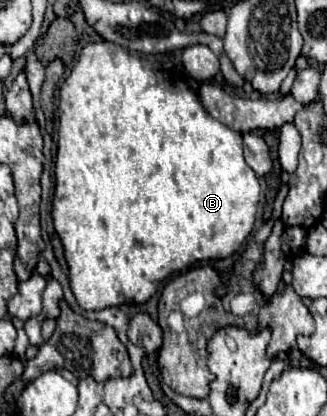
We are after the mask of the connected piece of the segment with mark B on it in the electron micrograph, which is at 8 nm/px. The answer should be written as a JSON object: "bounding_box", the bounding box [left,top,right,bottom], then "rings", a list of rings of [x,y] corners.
{"bounding_box":[51,41,261,311],"rings":[[[99,41],[83,47],[77,65],[59,87],[59,129],[57,129],[59,141],[57,141],[57,159],[55,159],[55,193],[53,193],[51,217],[53,217],[55,231],[61,237],[65,249],[73,295],[77,303],[87,311],[99,311],[105,307],[131,305],[131,303],[145,303],[157,293],[157,289],[163,283],[167,283],[179,273],[189,271],[193,265],[231,257],[245,243],[245,239],[251,235],[255,227],[261,185],[255,171],[243,159],[243,135],[213,119],[201,105],[197,91],[193,91],[187,81],[179,81],[177,75],[165,79],[161,75],[167,75],[167,71],[159,71],[159,79],[157,79],[157,69],[145,57],[131,55],[115,43]]]}

